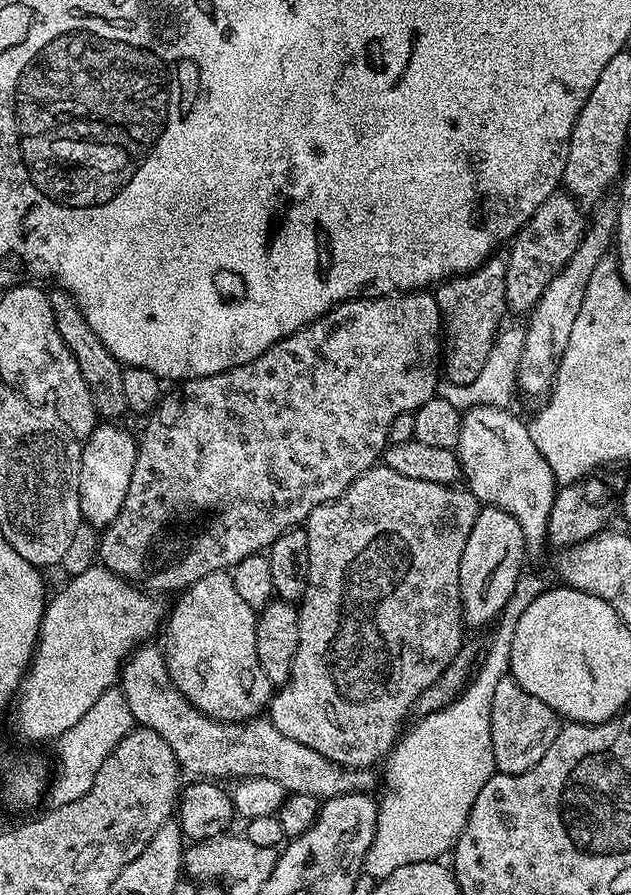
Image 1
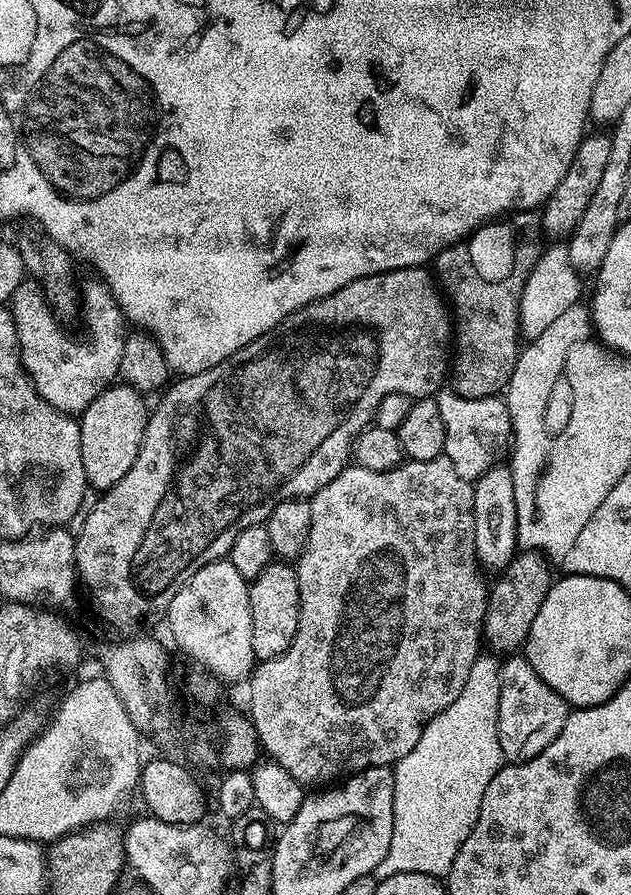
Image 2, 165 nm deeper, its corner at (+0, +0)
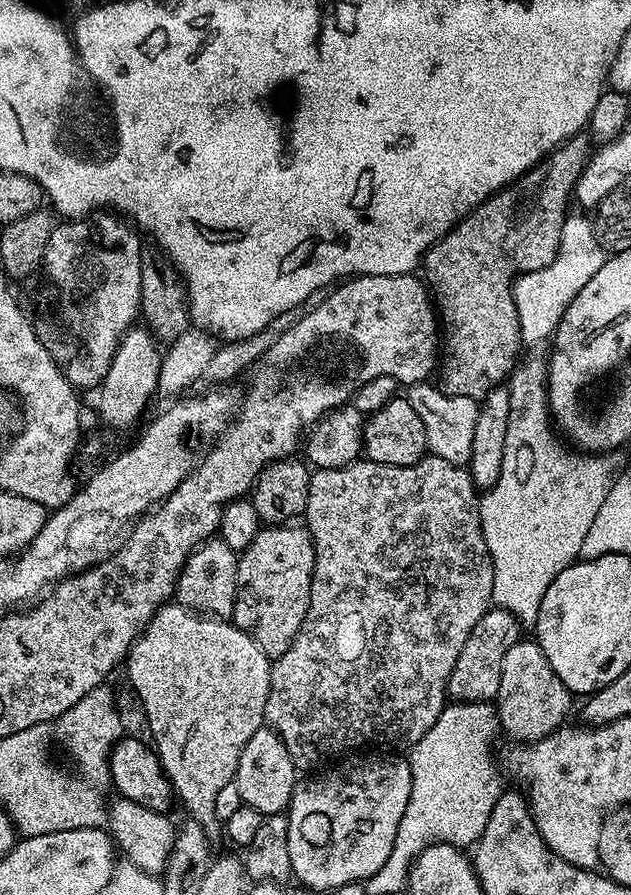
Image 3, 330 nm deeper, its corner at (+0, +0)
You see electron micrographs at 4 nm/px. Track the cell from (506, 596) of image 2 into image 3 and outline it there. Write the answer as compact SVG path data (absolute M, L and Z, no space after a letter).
M489 607L488 613L470 630L470 638L466 638L466 646L462 646L462 654L458 654L458 662L454 662L454 670L448 679L448 694L453 701L495 701L498 694L498 682L502 678L502 658L522 638L522 625L514 614L505 608Z

